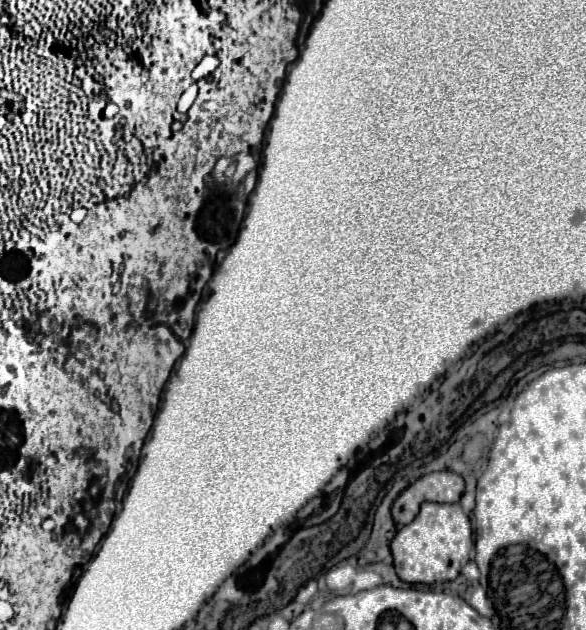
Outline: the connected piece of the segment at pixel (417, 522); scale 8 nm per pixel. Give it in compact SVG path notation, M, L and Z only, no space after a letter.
M423 502L419 514L411 524L397 530L391 540L391 554L395 562L395 572L403 582L409 584L437 584L445 580L455 580L469 562L469 550L473 548L471 524L461 504L437 504Z

